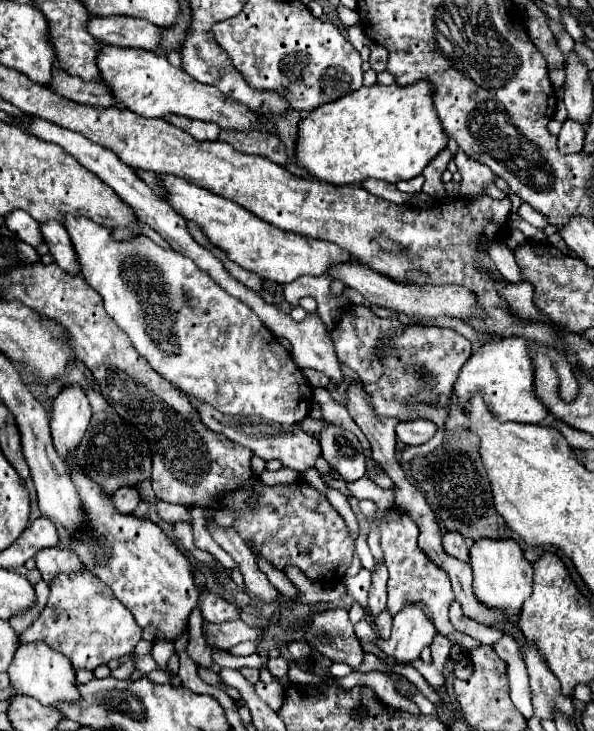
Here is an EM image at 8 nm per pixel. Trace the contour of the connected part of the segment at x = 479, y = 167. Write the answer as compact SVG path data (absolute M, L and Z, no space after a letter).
M458 148L456 156L454 156L454 162L458 166L458 172L462 174L462 190L460 190L460 196L462 198L476 198L482 194L482 186L494 182L494 174L492 170L488 170L488 166L472 160L472 158L466 158L466 154Z

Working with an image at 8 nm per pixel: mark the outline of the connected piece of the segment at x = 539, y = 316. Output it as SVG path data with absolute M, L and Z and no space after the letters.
M504 282L500 284L500 294L508 300L510 308L514 310L516 316L520 318L532 318L532 320L544 320L544 314L534 306L532 302L532 294L534 294L534 286L530 282L518 282L518 284L512 284L512 282Z

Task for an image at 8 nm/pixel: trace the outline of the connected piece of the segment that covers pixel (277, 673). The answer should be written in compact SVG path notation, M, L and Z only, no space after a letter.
M278 656L278 658L268 658L266 668L268 668L268 672L270 672L276 680L280 680L280 678L284 678L286 672L288 672L288 662L284 662L282 656Z

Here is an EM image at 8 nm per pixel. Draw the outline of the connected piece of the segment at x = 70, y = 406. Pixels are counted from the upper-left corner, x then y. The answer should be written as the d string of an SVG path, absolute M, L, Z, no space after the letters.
M80 384L66 386L52 402L52 406L54 406L54 416L50 420L52 440L56 452L64 458L80 444L80 438L88 428L92 408Z

